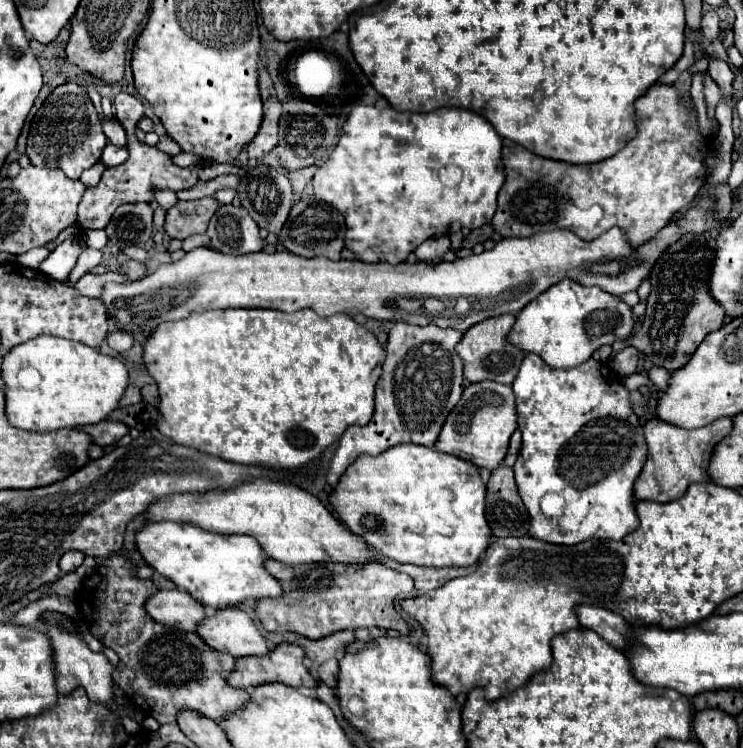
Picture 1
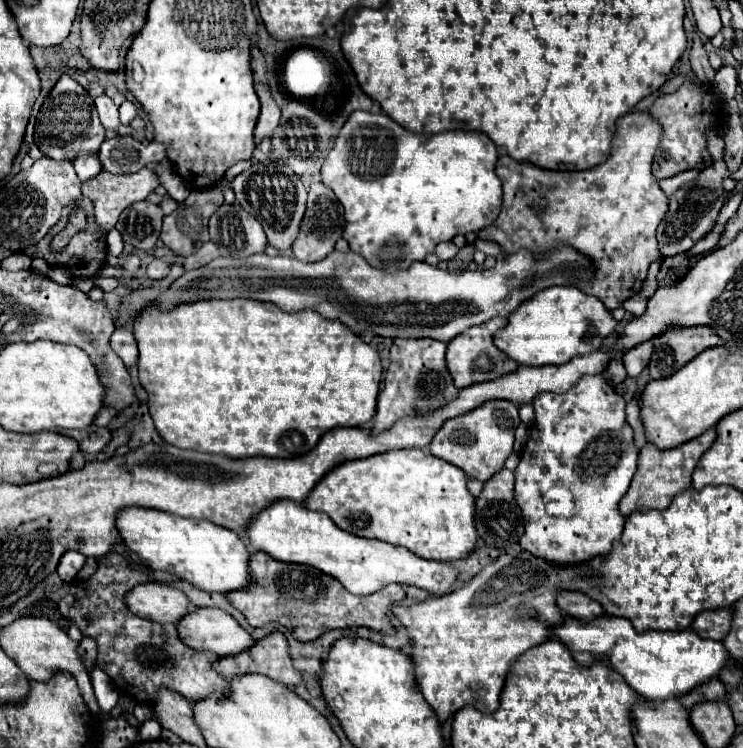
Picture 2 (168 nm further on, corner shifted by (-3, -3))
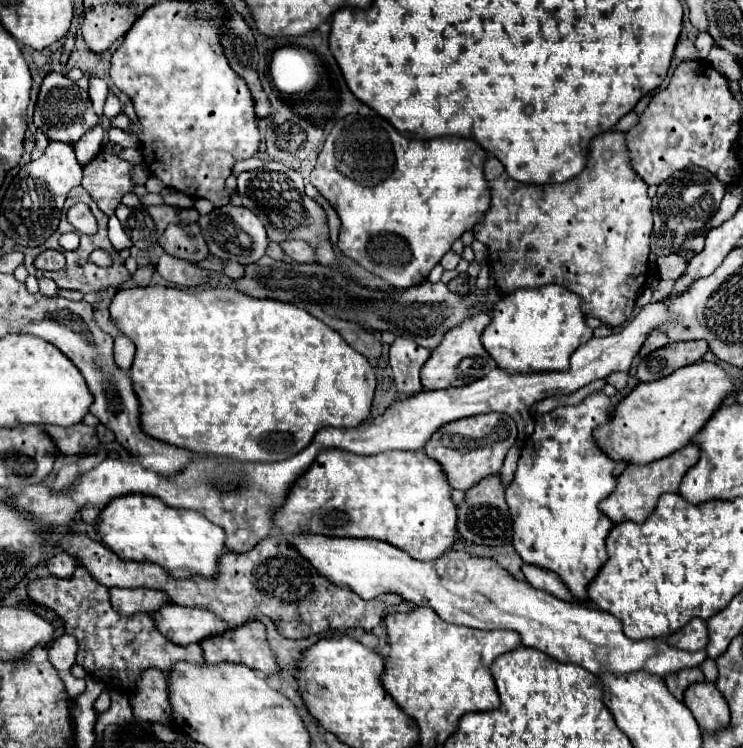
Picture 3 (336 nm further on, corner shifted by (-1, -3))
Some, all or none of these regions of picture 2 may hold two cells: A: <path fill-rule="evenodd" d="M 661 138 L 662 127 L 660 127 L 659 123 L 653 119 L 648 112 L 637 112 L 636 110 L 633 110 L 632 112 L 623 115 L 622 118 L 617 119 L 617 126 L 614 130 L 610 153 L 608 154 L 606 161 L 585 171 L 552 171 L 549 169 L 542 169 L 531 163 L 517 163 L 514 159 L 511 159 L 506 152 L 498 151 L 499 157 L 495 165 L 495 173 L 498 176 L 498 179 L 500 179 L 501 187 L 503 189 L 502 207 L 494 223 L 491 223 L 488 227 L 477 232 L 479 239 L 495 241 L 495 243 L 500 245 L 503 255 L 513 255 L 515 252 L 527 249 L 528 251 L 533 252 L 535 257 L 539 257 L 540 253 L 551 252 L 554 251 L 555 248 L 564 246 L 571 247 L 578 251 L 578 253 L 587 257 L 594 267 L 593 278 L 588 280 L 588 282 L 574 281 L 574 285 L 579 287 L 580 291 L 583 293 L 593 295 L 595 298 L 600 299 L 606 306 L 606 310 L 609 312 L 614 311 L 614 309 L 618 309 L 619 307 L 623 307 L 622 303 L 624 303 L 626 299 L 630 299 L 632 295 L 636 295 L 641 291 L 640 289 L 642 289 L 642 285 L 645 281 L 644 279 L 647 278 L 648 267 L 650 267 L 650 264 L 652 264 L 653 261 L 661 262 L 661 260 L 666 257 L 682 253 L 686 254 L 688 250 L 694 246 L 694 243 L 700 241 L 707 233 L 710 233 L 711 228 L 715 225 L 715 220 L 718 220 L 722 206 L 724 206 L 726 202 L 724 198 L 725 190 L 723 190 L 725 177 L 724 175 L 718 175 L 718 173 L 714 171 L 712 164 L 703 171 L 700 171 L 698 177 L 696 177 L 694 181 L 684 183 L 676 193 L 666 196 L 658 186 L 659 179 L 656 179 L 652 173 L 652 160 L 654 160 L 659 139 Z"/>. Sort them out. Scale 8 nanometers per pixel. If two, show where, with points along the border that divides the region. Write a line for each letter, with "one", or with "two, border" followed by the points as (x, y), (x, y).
A: two, border (668, 196), (667, 208), (655, 231), (657, 248), (662, 258)

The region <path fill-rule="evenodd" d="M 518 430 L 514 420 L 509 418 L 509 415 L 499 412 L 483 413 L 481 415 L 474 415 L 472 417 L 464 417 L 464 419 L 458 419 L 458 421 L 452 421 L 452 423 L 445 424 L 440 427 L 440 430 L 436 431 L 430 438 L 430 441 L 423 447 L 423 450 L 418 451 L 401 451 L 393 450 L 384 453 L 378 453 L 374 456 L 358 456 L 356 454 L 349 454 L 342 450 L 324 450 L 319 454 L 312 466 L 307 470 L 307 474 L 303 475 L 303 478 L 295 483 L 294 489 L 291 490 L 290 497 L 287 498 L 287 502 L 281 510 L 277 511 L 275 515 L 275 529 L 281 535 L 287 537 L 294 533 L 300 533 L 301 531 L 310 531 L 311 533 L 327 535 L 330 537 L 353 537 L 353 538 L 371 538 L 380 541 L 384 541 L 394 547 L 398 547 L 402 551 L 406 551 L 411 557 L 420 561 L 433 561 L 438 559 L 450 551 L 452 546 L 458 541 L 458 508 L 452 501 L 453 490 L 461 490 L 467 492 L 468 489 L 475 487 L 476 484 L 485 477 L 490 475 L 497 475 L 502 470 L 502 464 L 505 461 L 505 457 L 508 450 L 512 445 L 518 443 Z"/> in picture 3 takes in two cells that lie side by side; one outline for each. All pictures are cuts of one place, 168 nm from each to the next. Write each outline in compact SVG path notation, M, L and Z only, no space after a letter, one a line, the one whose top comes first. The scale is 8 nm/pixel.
M499 412L483 413L440 427L423 450L428 457L440 463L453 490L467 492L485 477L499 474L508 450L519 441L517 434L517 425L509 415Z
M324 450L307 474L295 483L290 497L275 515L275 529L287 537L301 531L330 537L371 538L384 541L420 561L433 561L458 541L458 508L452 501L453 487L437 461L424 450L393 450L374 456L358 456L342 450Z

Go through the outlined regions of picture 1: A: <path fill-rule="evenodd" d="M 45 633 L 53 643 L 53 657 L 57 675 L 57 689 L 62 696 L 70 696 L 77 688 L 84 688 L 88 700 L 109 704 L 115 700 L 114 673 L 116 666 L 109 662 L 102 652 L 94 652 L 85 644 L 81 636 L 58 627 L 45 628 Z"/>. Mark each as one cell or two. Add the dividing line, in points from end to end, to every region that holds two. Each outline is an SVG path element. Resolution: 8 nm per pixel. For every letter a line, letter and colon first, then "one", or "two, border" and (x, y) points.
A: one

